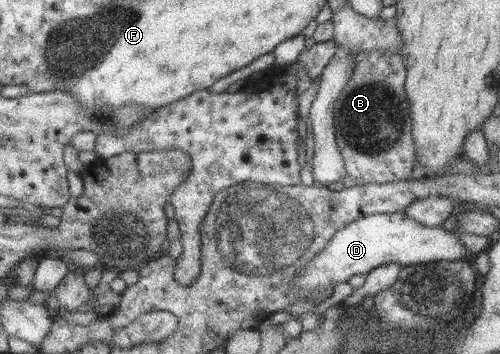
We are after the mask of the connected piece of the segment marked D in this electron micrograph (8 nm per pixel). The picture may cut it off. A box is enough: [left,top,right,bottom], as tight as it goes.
[293,212,468,289]

